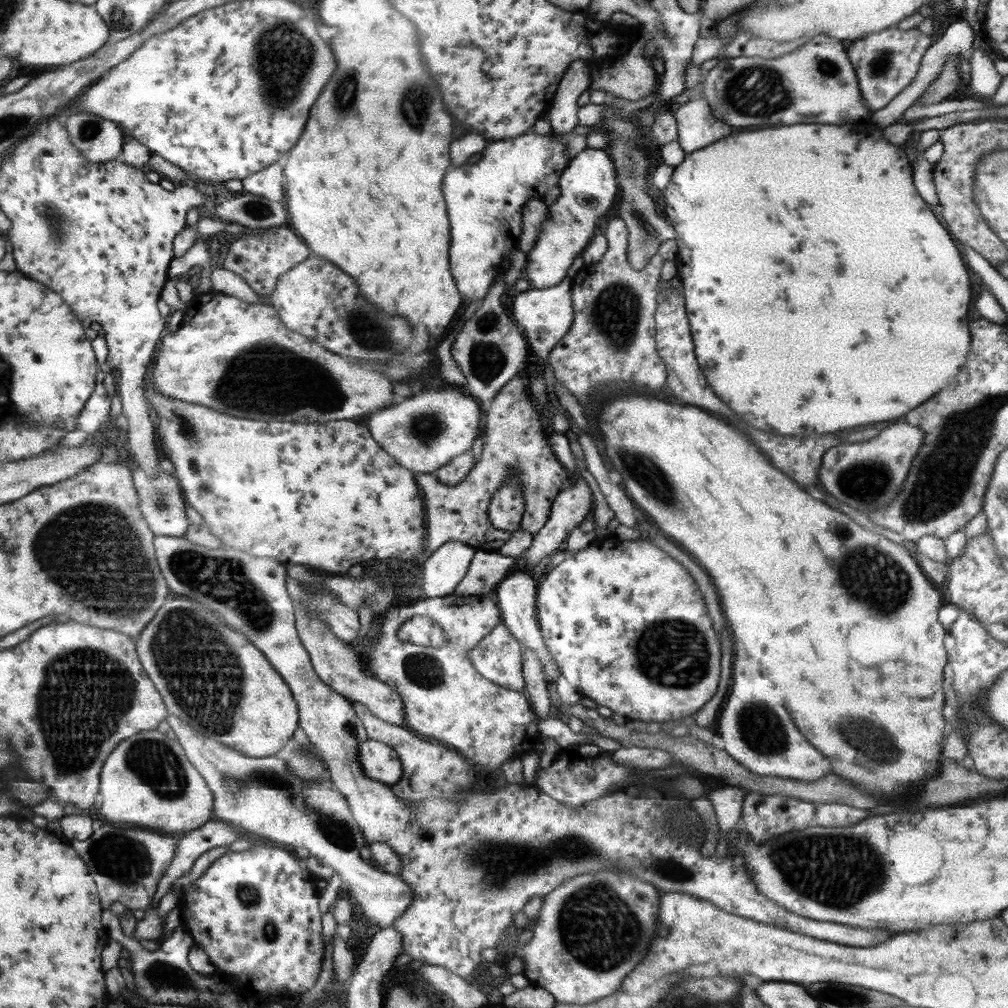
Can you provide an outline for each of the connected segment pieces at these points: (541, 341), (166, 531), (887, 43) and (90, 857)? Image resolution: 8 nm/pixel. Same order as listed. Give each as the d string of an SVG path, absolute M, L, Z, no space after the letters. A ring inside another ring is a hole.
M566 276L556 286L537 289L531 287L516 295L512 301L512 314L514 321L525 335L530 352L534 352L538 358L547 360L550 351L556 343L568 332L574 320L571 290L573 279Z
M132 465L131 475L136 489L140 512L149 524L149 529L156 535L184 537L189 529L186 518L185 501L181 486L172 473L160 471L154 478L150 478L140 467Z
M890 27L854 40L847 55L859 78L859 88L866 106L872 111L886 107L910 82L916 78L924 53L934 42L934 37L924 35L918 28L901 30Z
M102 826L94 829L92 836L86 840L73 840L70 843L78 856L87 864L92 878L97 884L101 907L109 908L114 902L124 904L127 909L141 915L149 908L152 896L157 891L160 879L166 874L175 855L177 840L174 835L152 834L152 830L120 830L112 826Z

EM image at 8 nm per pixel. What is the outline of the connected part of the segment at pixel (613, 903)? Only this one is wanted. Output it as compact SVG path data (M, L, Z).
M598 871L595 873L581 874L565 880L559 887L556 887L552 892L543 896L542 907L538 912L536 924L534 924L533 937L528 943L518 947L515 951L514 956L518 960L522 960L524 964L523 975L532 985L546 989L554 996L557 1003L584 1005L599 1001L604 997L609 997L618 990L626 975L631 970L634 970L634 967L644 958L644 955L648 952L651 940L657 935L657 930L659 929L658 913L660 894L660 890L652 886L652 884L645 883L639 878L614 871Z

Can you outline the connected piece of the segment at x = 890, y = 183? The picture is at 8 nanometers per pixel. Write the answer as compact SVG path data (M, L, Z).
M792 124L792 126L780 126L780 128L764 128L764 130L756 130L756 132L742 132L738 136L731 134L694 152L685 153L684 160L680 165L674 167L668 186L662 191L662 198L666 203L663 209L665 217L674 227L678 242L684 242L682 250L677 254L677 256L680 256L680 260L677 257L675 261L678 267L677 277L682 280L682 286L684 286L685 309L688 312L688 320L690 320L689 325L700 370L705 374L710 388L713 388L714 392L720 396L720 400L728 402L728 406L732 408L734 414L738 414L740 418L746 418L748 424L752 424L754 428L766 430L766 432L806 438L806 436L822 436L822 434L828 434L828 432L852 430L852 428L858 428L858 426L896 420L896 418L904 416L908 410L912 410L918 404L932 398L936 392L940 392L940 388L944 388L944 384L948 384L948 380L952 376L956 376L956 372L960 370L960 366L964 364L964 360L970 354L970 330L968 330L966 318L968 318L968 310L970 310L970 302L972 302L972 288L970 287L972 282L970 282L968 271L964 266L966 260L963 258L960 248L956 248L952 244L955 240L952 240L952 236L947 231L943 221L940 224L936 220L936 216L930 212L930 206L924 200L920 200L918 192L914 190L914 184L912 184L913 168L910 168L909 158L904 151L899 146L886 141L880 128L876 128L876 140L874 140L872 126L864 128L864 132L860 132L857 126L856 128L852 128L852 126L854 125Z

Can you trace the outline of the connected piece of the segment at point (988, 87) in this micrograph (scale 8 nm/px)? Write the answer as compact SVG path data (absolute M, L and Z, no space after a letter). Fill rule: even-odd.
M975 48L970 52L968 60L972 67L970 86L973 92L984 99L994 97L1003 78L996 72L993 60Z

